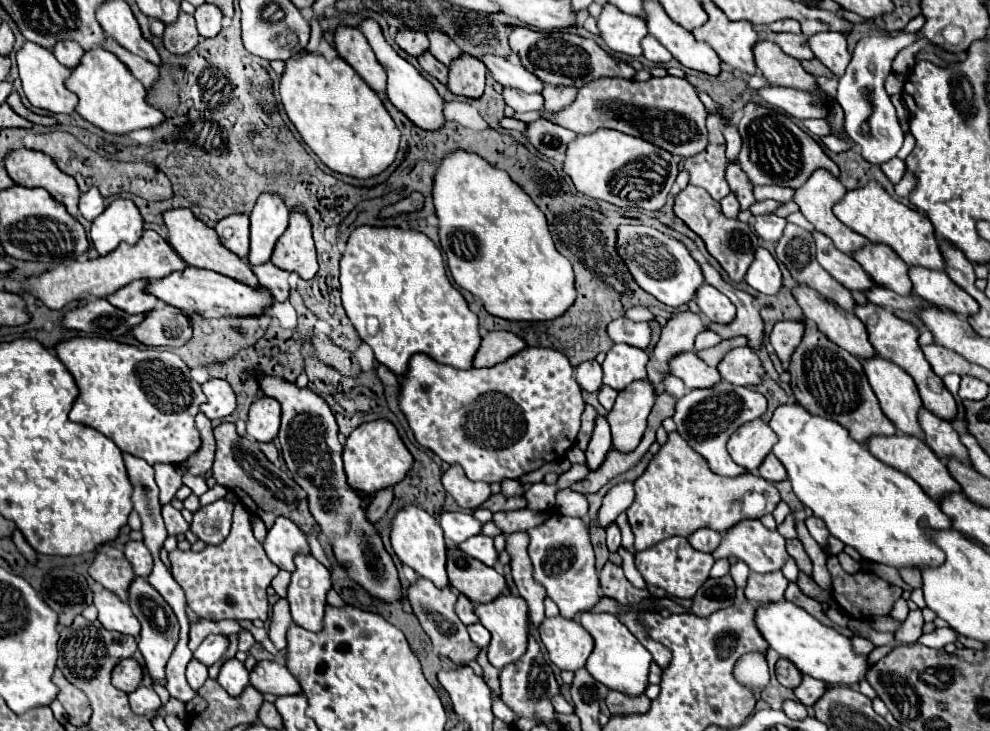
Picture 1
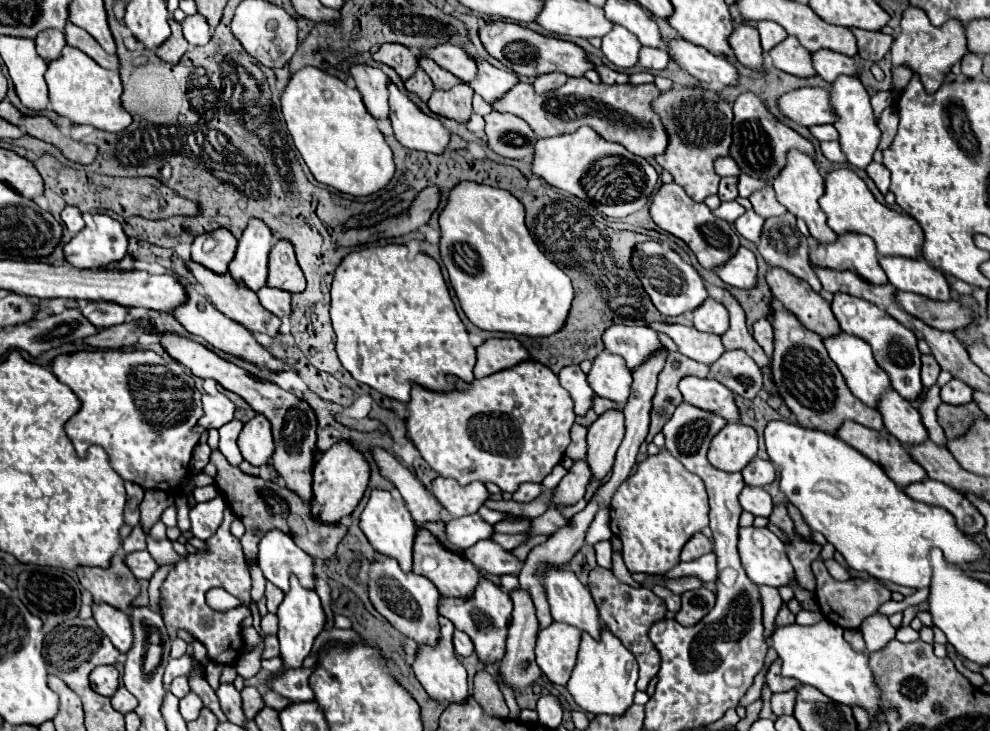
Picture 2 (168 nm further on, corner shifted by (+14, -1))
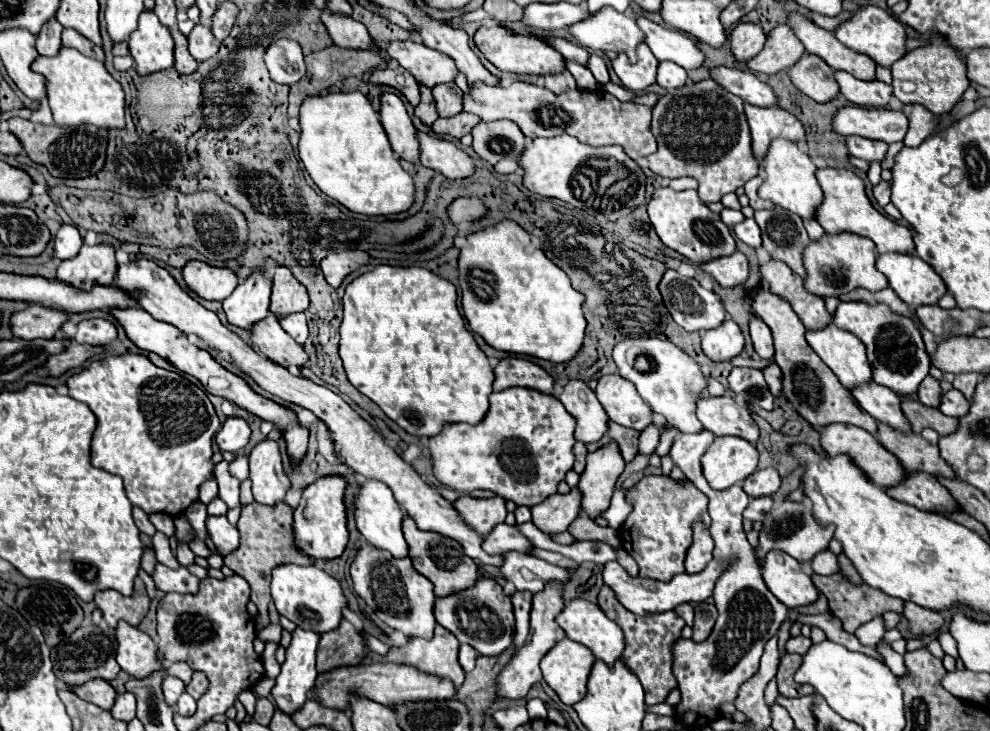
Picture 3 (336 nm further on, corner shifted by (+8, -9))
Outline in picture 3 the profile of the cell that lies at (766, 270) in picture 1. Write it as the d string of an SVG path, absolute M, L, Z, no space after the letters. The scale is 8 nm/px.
M734 252L732 256L720 256L698 266L704 272L712 274L720 286L736 286L748 276L748 260L742 252Z

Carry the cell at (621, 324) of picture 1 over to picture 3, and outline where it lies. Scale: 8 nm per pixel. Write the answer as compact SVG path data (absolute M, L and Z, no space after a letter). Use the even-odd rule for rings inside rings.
M636 338L636 340L622 340L620 344L616 344L614 362L618 366L618 374L636 386L640 398L652 408L652 412L662 414L666 418L666 424L670 424L682 434L694 434L704 430L704 426L696 418L696 404L700 398L708 396L706 376L692 356L688 356L684 350L674 346L670 340ZM638 354L644 354L648 358L652 368L650 372L636 370L634 362Z

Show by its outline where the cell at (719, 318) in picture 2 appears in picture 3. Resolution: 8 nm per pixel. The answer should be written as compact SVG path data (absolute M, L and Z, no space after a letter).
M726 320L722 328L702 334L702 350L712 362L730 362L734 356L742 354L744 336L732 320Z

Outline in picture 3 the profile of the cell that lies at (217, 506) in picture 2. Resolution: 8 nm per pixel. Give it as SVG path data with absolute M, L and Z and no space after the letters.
M208 516L206 520L208 532L212 536L212 542L216 546L216 552L220 556L228 556L240 546L240 532L236 526L232 526L226 516Z

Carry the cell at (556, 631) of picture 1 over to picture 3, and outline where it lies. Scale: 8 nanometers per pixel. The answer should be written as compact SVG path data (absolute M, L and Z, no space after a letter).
M560 640L540 662L546 684L560 696L566 706L574 706L586 696L586 682L594 666L594 654L570 640Z

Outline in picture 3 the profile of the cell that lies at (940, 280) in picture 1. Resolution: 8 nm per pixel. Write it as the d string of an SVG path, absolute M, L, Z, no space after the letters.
M878 254L876 270L888 278L896 296L914 308L936 304L946 294L942 278L916 254Z

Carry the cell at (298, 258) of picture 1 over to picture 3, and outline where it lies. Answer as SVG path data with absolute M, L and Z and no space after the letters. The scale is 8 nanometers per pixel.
M278 266L272 282L272 298L270 298L270 312L280 320L294 312L304 312L308 308L306 290L294 280L292 272L286 266Z

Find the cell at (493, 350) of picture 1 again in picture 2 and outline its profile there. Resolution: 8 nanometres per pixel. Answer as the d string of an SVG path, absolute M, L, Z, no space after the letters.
M490 338L476 348L478 358L474 366L474 376L484 378L504 368L516 366L522 360L528 360L526 348L516 338Z

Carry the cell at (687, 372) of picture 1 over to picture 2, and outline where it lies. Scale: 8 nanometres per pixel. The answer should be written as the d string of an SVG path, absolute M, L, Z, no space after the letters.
M684 376L680 380L680 390L684 402L696 404L710 412L720 412L728 422L738 420L738 408L734 404L734 394L712 378L698 378L698 376Z

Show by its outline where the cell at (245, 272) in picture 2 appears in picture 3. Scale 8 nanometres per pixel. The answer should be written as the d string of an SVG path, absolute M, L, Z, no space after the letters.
M262 272L250 274L236 290L222 302L226 320L242 330L252 330L256 322L270 314L270 282Z

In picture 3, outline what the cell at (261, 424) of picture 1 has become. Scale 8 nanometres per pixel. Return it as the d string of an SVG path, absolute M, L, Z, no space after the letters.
M274 440L260 442L252 450L248 462L254 500L266 506L276 506L284 502L284 494L290 488L290 480L282 468L278 444Z

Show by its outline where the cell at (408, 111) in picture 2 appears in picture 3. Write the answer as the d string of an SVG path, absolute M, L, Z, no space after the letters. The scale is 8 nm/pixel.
M420 134L420 162L426 168L438 170L448 180L462 180L474 174L474 160L456 144L438 136Z

